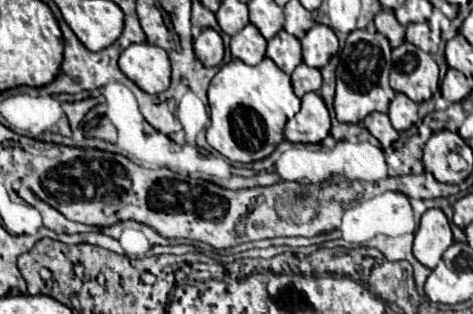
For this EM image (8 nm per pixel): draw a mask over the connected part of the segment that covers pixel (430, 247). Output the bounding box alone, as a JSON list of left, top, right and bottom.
[414,209,454,269]

